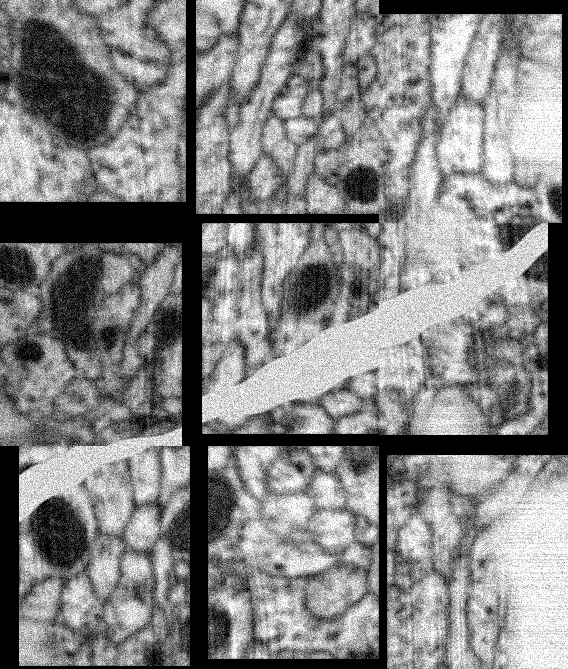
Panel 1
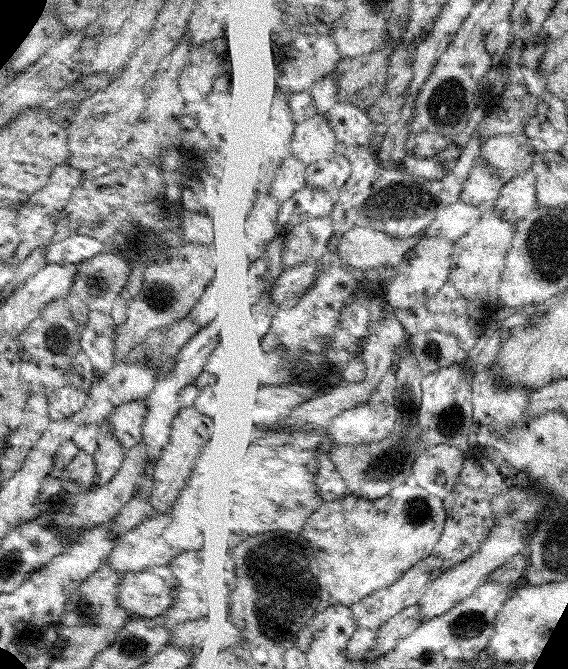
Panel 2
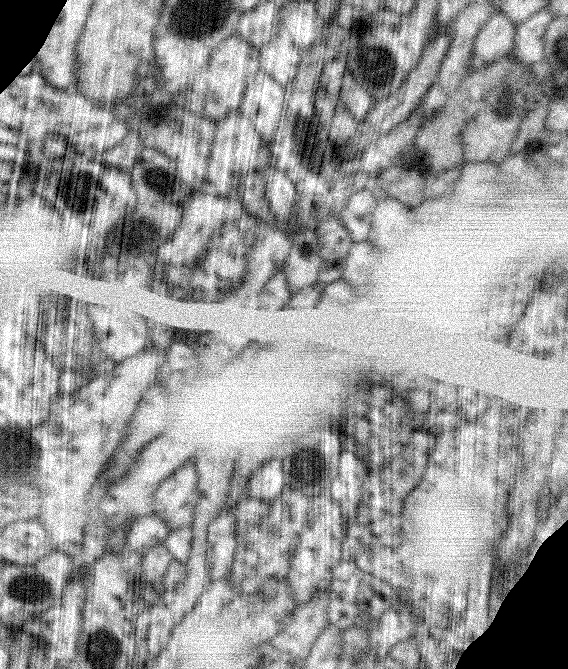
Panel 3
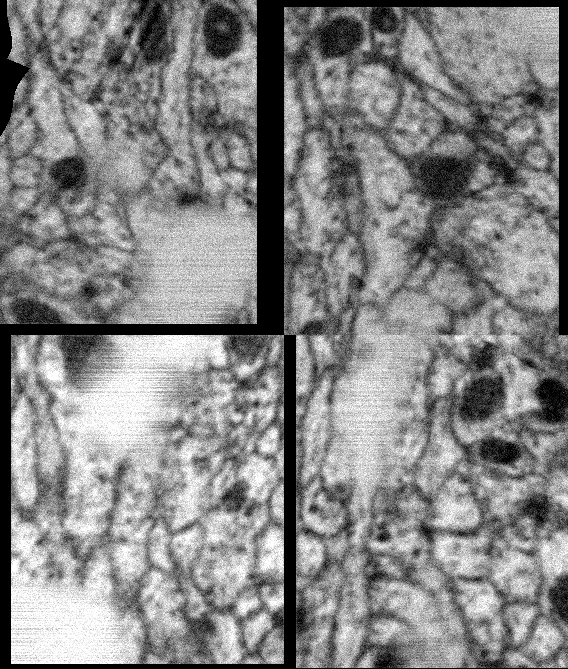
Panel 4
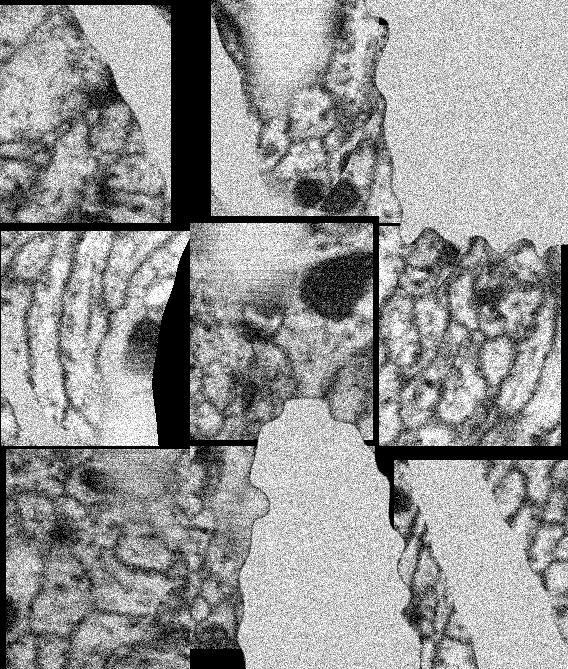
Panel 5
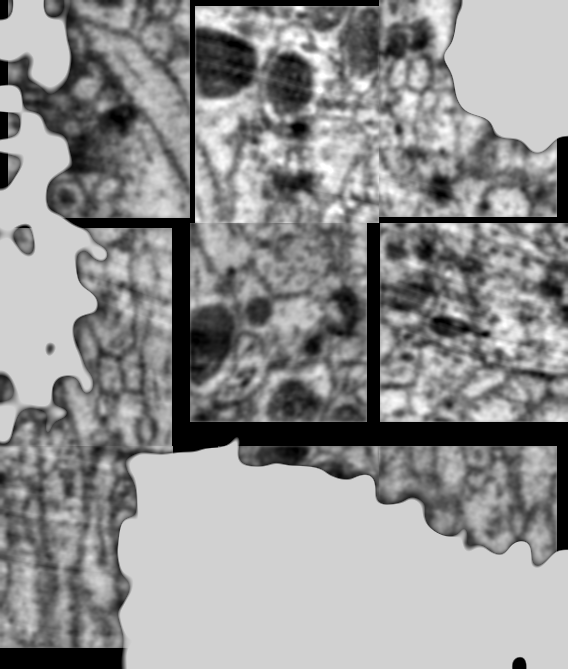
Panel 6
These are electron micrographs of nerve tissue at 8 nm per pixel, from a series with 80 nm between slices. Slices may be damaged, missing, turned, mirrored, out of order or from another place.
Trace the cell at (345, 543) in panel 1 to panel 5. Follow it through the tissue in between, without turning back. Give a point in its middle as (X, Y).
(453, 664)

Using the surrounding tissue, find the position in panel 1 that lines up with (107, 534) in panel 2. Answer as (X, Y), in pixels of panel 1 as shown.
(247, 69)

